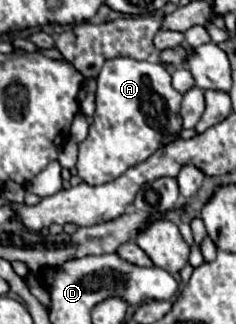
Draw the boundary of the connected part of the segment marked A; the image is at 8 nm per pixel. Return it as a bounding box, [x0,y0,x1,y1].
[79,59,183,185]

